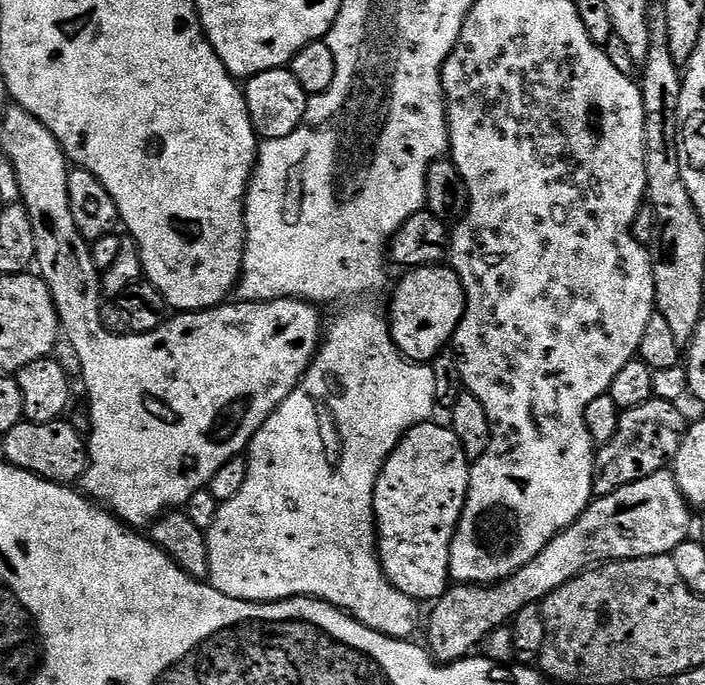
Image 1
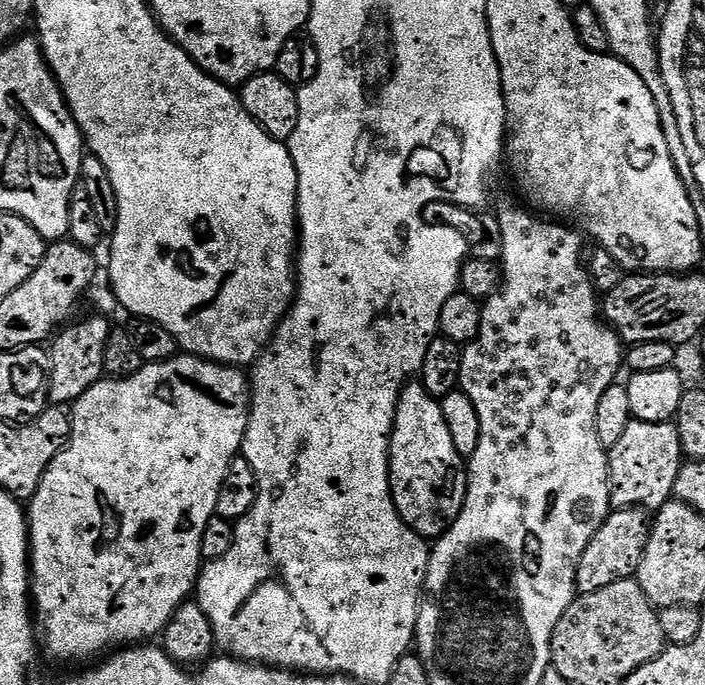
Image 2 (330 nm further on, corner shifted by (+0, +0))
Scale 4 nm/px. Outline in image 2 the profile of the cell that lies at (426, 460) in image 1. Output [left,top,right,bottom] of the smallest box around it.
[388,382,468,538]

